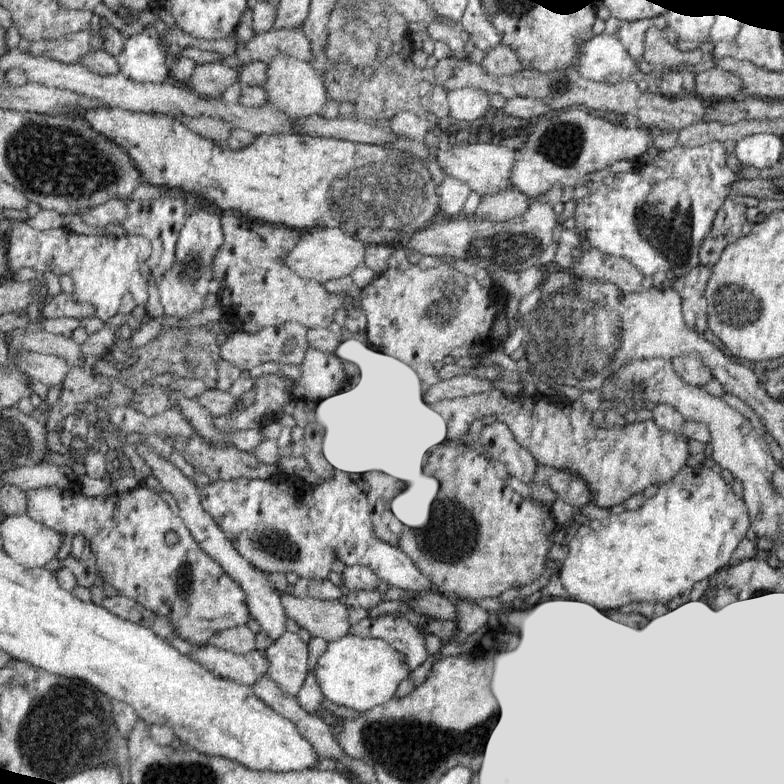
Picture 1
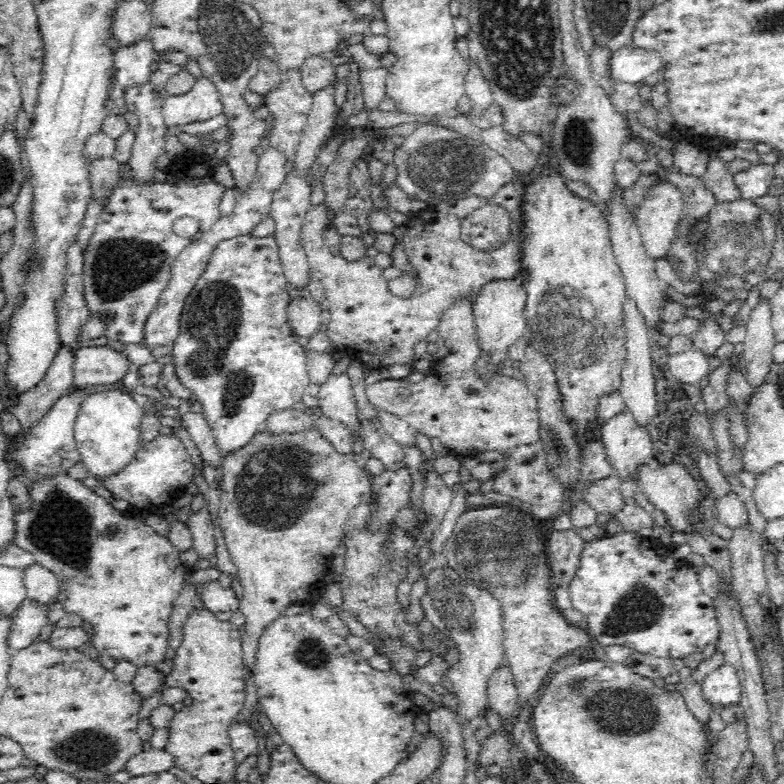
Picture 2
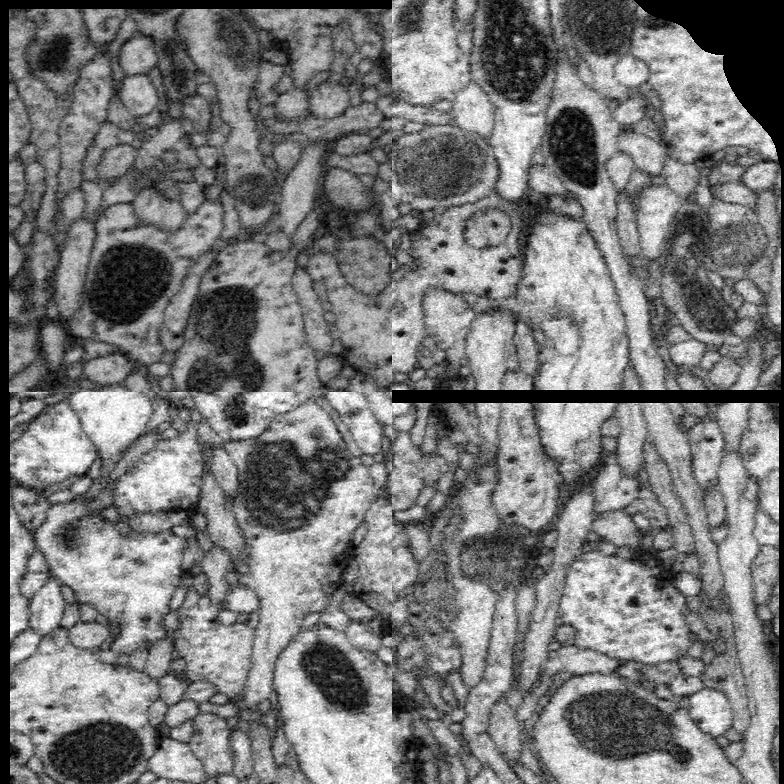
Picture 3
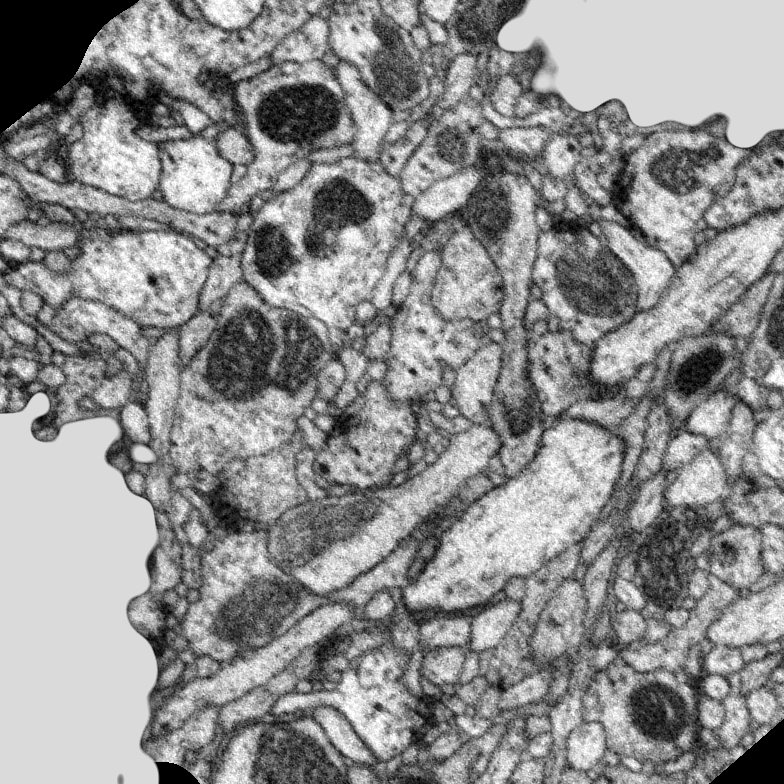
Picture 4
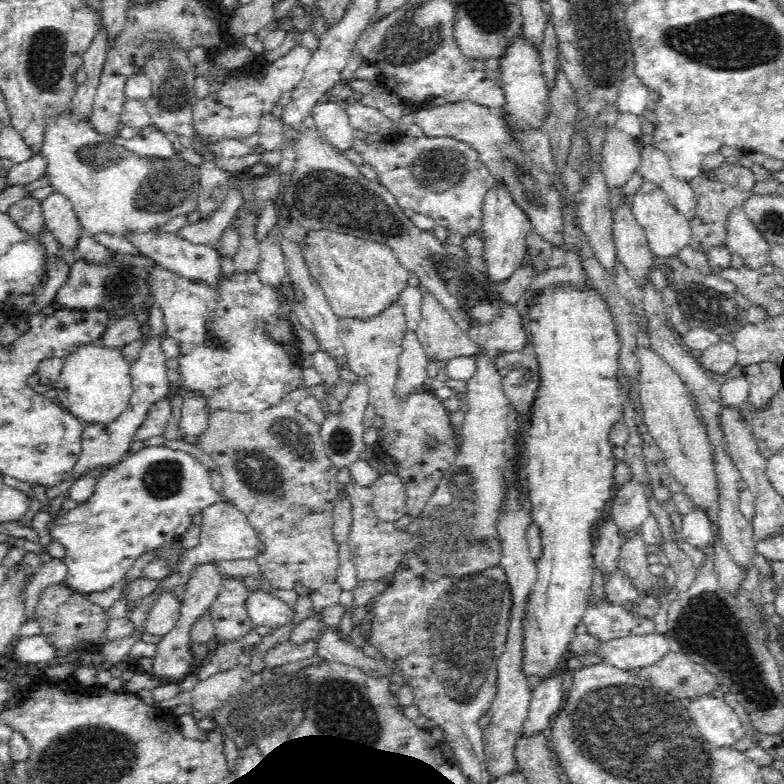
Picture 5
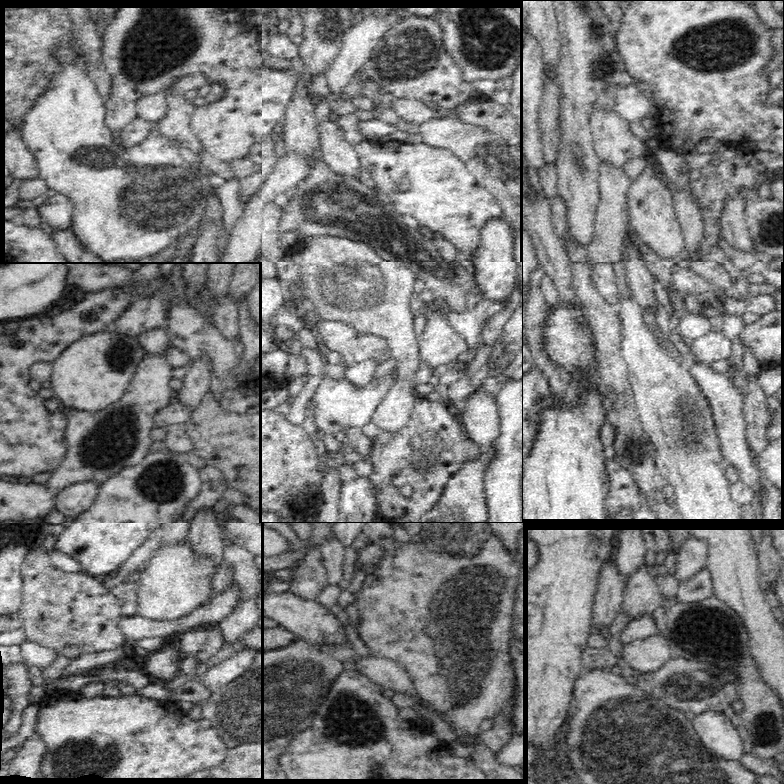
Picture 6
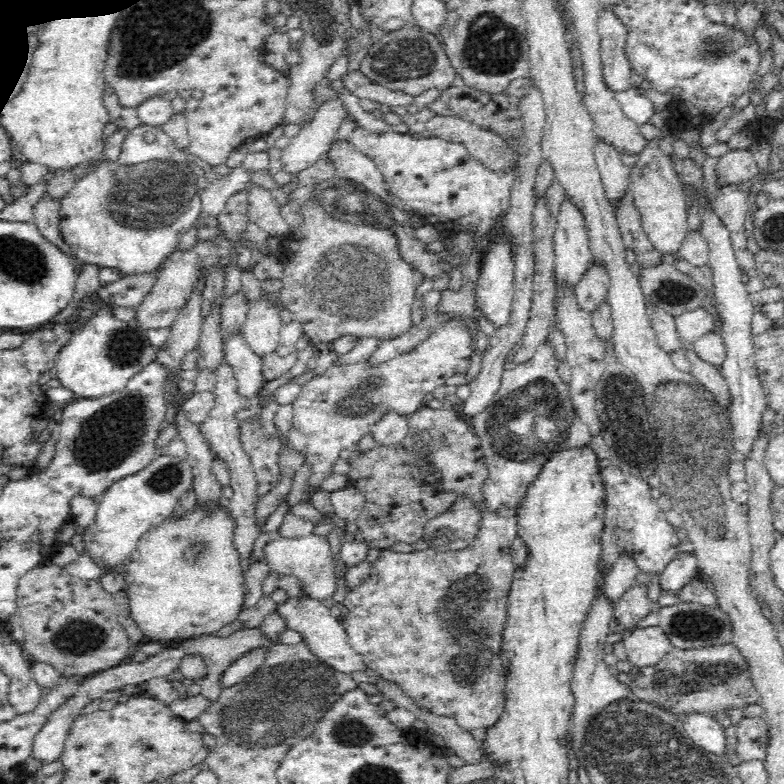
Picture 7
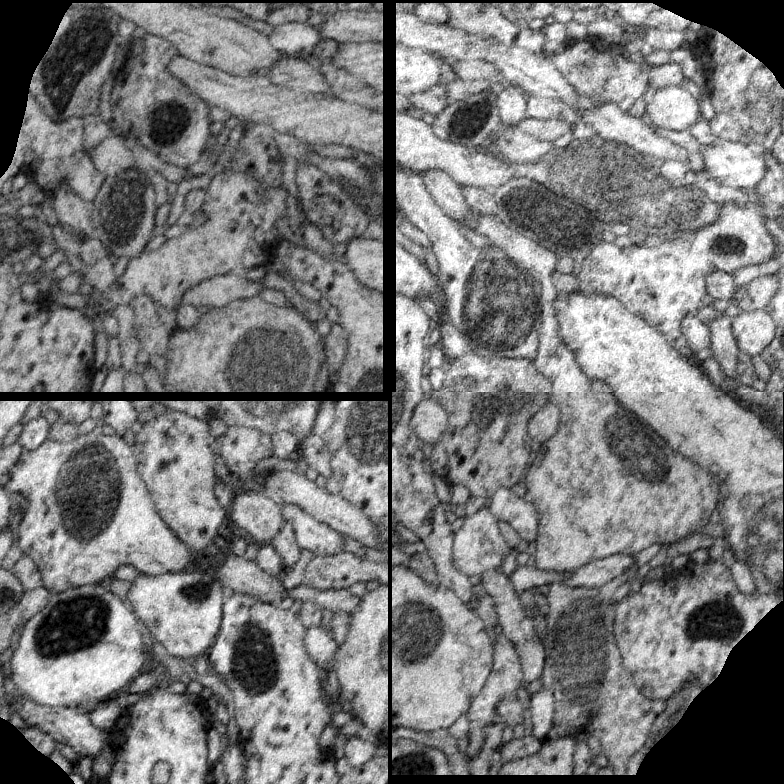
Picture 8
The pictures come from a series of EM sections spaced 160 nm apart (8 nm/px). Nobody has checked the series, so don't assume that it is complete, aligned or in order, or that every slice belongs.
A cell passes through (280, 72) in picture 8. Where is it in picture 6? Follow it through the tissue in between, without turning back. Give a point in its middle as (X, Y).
(611, 218)

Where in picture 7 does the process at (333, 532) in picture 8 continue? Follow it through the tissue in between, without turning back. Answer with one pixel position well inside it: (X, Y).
(248, 366)

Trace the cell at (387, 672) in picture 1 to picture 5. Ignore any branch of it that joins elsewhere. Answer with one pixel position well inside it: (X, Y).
(96, 384)

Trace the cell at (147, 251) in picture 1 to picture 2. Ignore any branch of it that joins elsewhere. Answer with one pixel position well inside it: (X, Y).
(428, 79)

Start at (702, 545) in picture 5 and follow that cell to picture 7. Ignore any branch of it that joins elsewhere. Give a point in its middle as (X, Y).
(681, 571)

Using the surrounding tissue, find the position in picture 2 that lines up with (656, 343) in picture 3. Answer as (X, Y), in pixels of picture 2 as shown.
(659, 345)

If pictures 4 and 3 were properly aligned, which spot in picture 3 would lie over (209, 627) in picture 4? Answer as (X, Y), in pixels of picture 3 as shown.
(444, 694)

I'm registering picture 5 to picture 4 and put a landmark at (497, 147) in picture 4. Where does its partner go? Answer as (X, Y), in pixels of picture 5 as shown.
(276, 152)

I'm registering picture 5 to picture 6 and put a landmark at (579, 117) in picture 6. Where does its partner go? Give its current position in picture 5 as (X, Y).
(581, 116)

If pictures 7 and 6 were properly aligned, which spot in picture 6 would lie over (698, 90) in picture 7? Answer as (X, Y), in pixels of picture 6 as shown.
(696, 91)

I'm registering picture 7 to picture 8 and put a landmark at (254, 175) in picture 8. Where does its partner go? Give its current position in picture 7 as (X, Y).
(497, 160)

